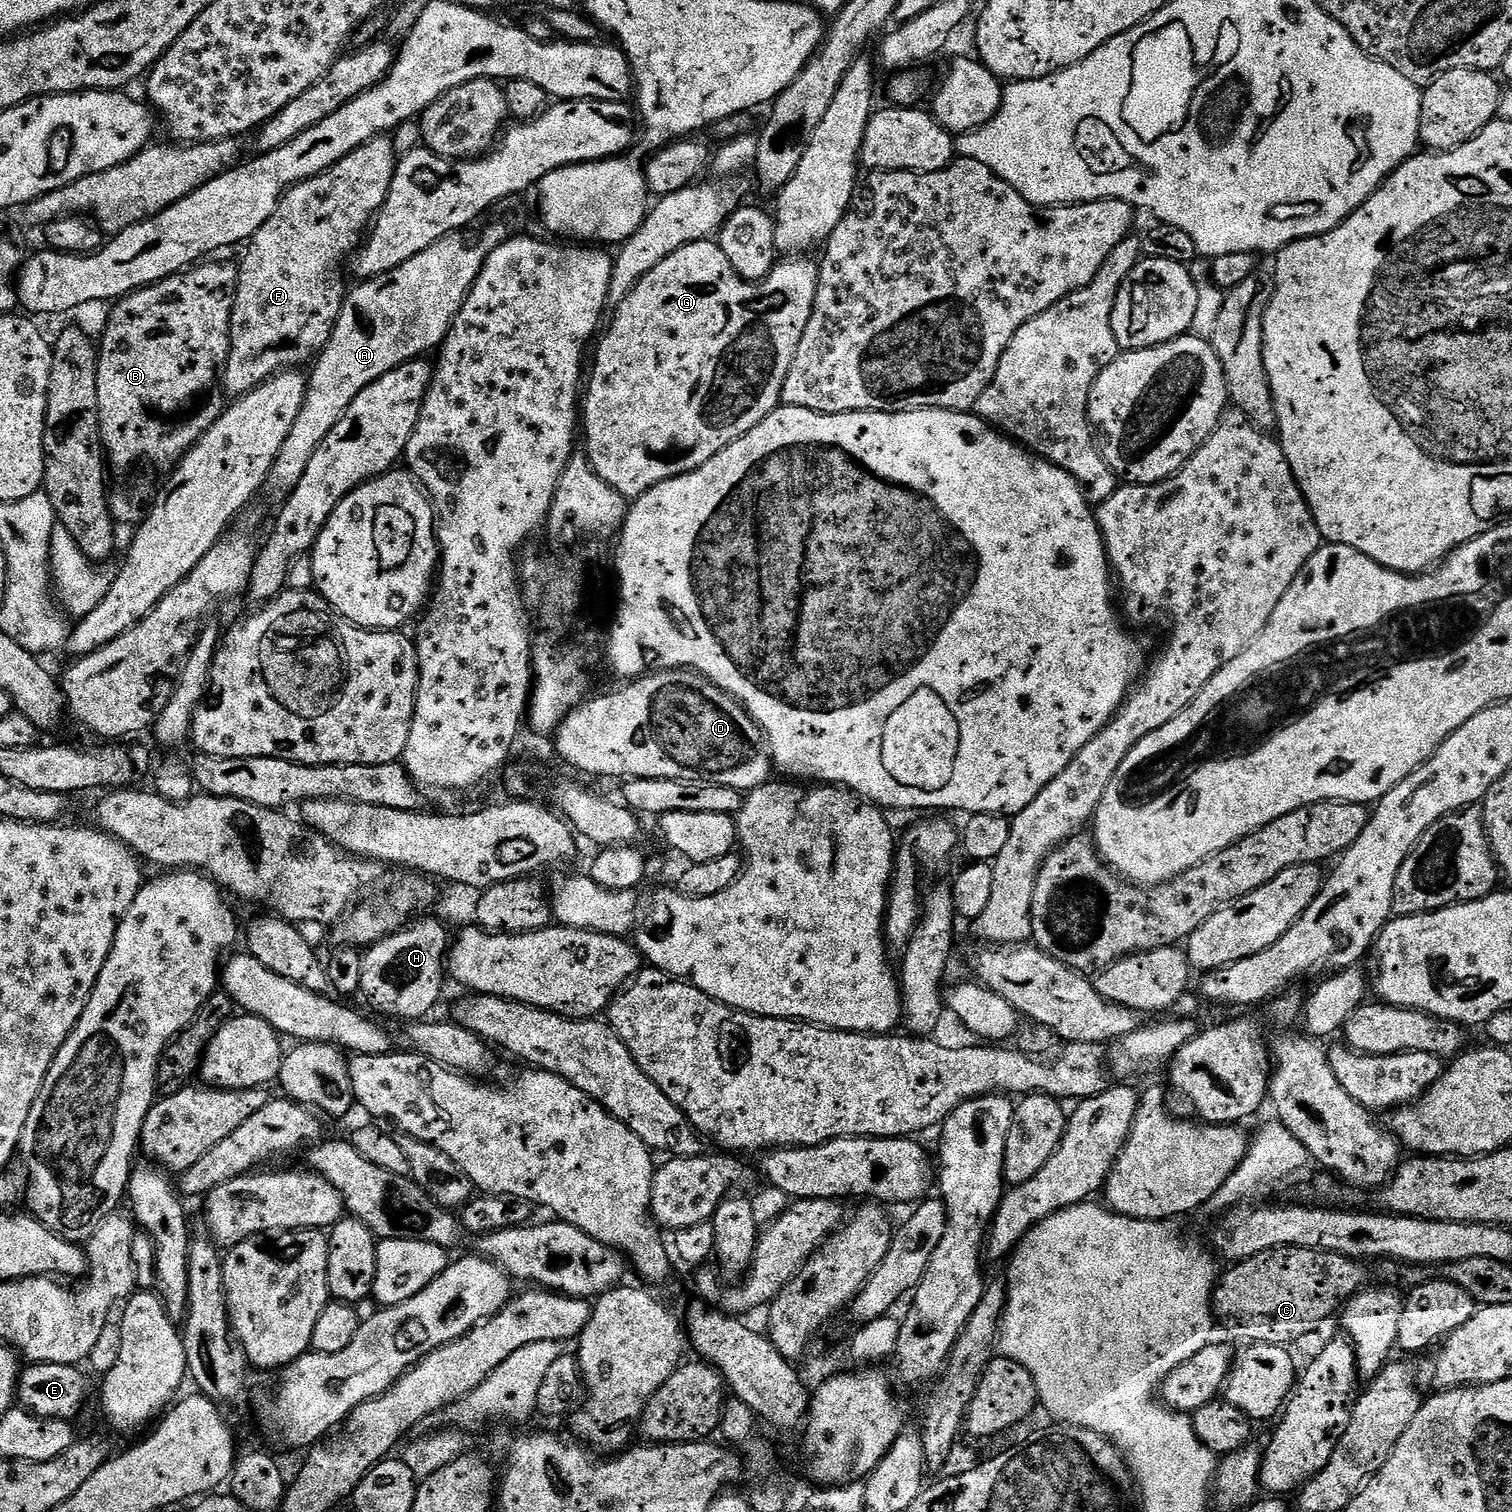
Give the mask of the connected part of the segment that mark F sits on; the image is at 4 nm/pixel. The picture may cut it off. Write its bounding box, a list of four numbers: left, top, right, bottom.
[222,135,398,398]

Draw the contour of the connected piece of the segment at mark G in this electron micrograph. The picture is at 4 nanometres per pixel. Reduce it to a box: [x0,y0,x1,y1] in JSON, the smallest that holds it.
[582,238,820,498]

